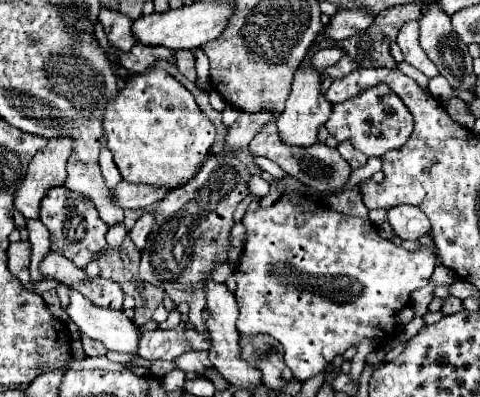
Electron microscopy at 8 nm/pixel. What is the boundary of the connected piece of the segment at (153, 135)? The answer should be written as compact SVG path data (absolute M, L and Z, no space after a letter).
M153 68L147 74L139 74L127 80L125 88L107 104L103 126L105 126L107 146L113 152L115 164L123 180L131 184L149 184L155 188L173 190L173 188L181 188L191 178L195 178L215 140L215 126L199 110L193 94L173 76L169 76L165 70L159 68Z

